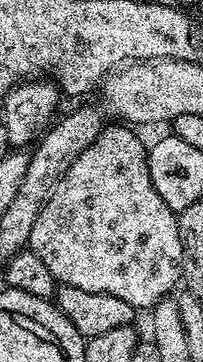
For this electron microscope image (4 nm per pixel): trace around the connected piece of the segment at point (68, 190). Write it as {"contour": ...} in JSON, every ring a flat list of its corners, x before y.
{"contour":[[102,127,95,142,71,162,39,218,35,218,28,247,39,254,58,284,79,286,79,290,91,290,91,294,115,294,115,298,131,302,134,310,152,310,183,280,183,242,179,238,178,213,172,212,167,202,159,198,159,190,155,190,151,182,147,144,133,133,136,131,132,127,117,127,121,128]]}

